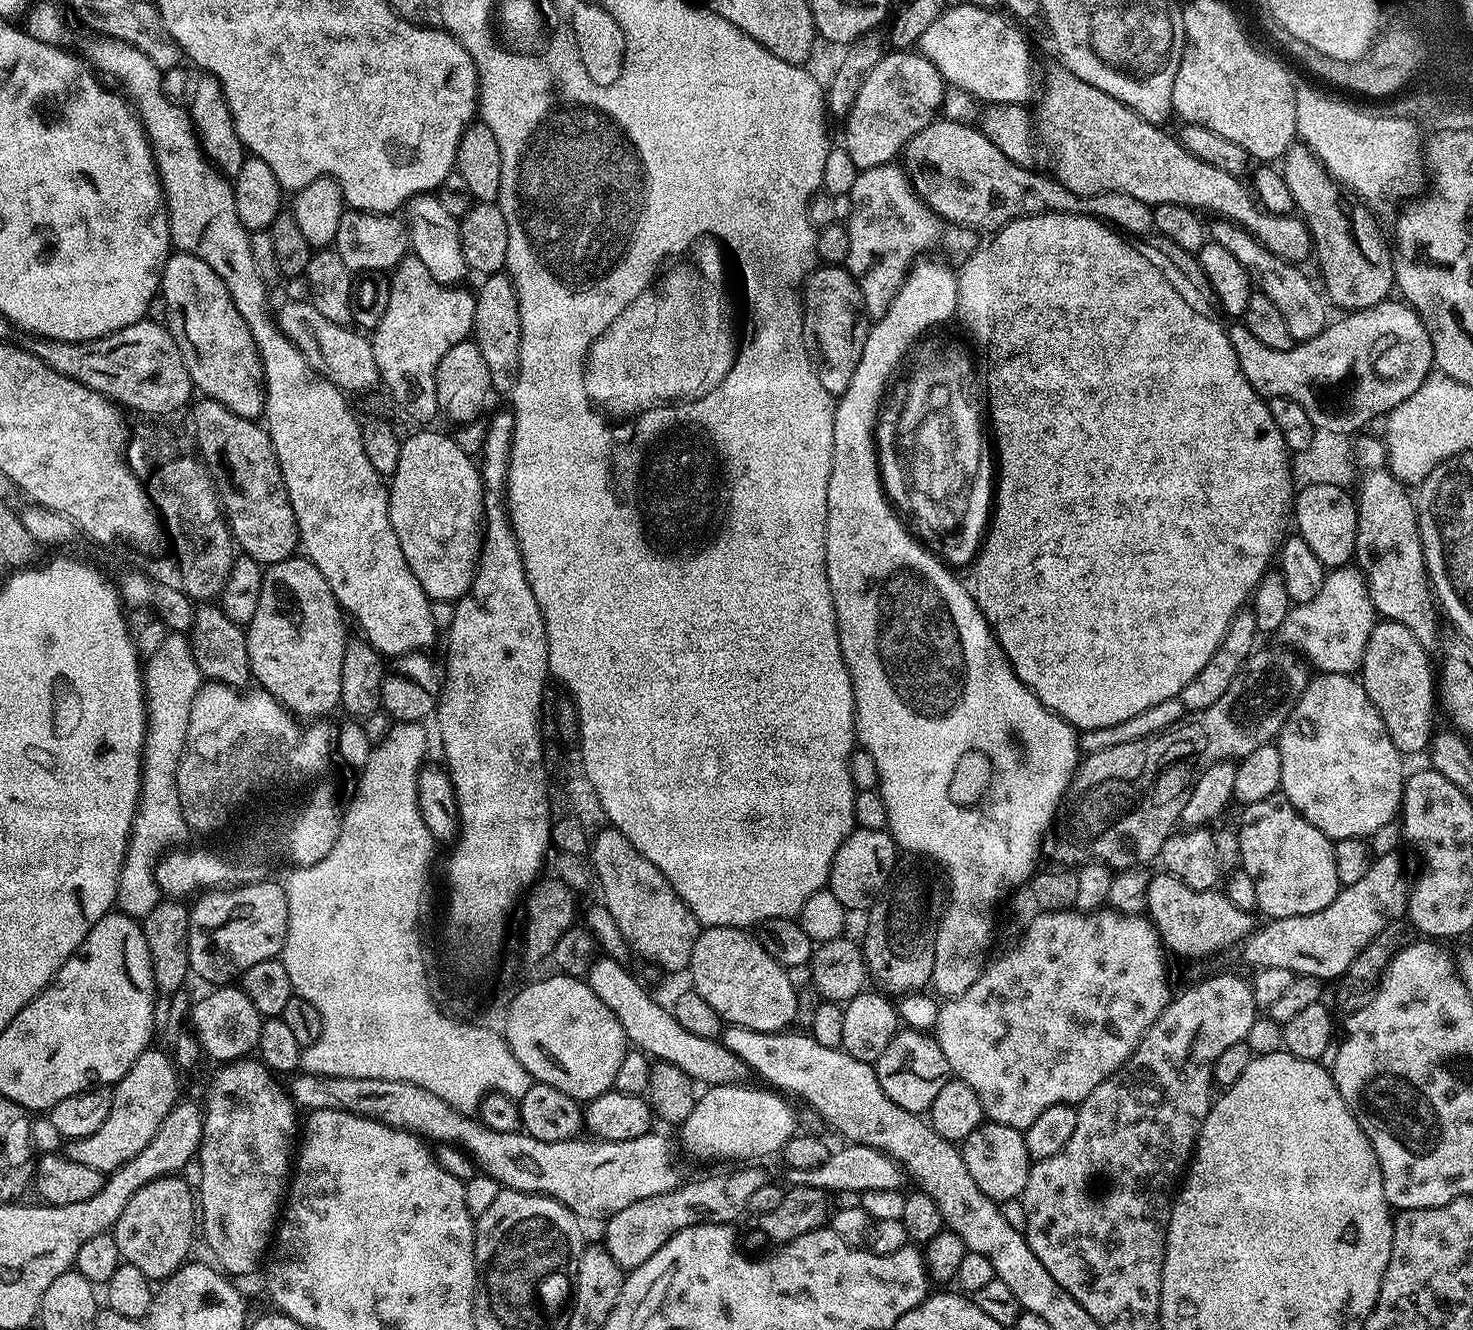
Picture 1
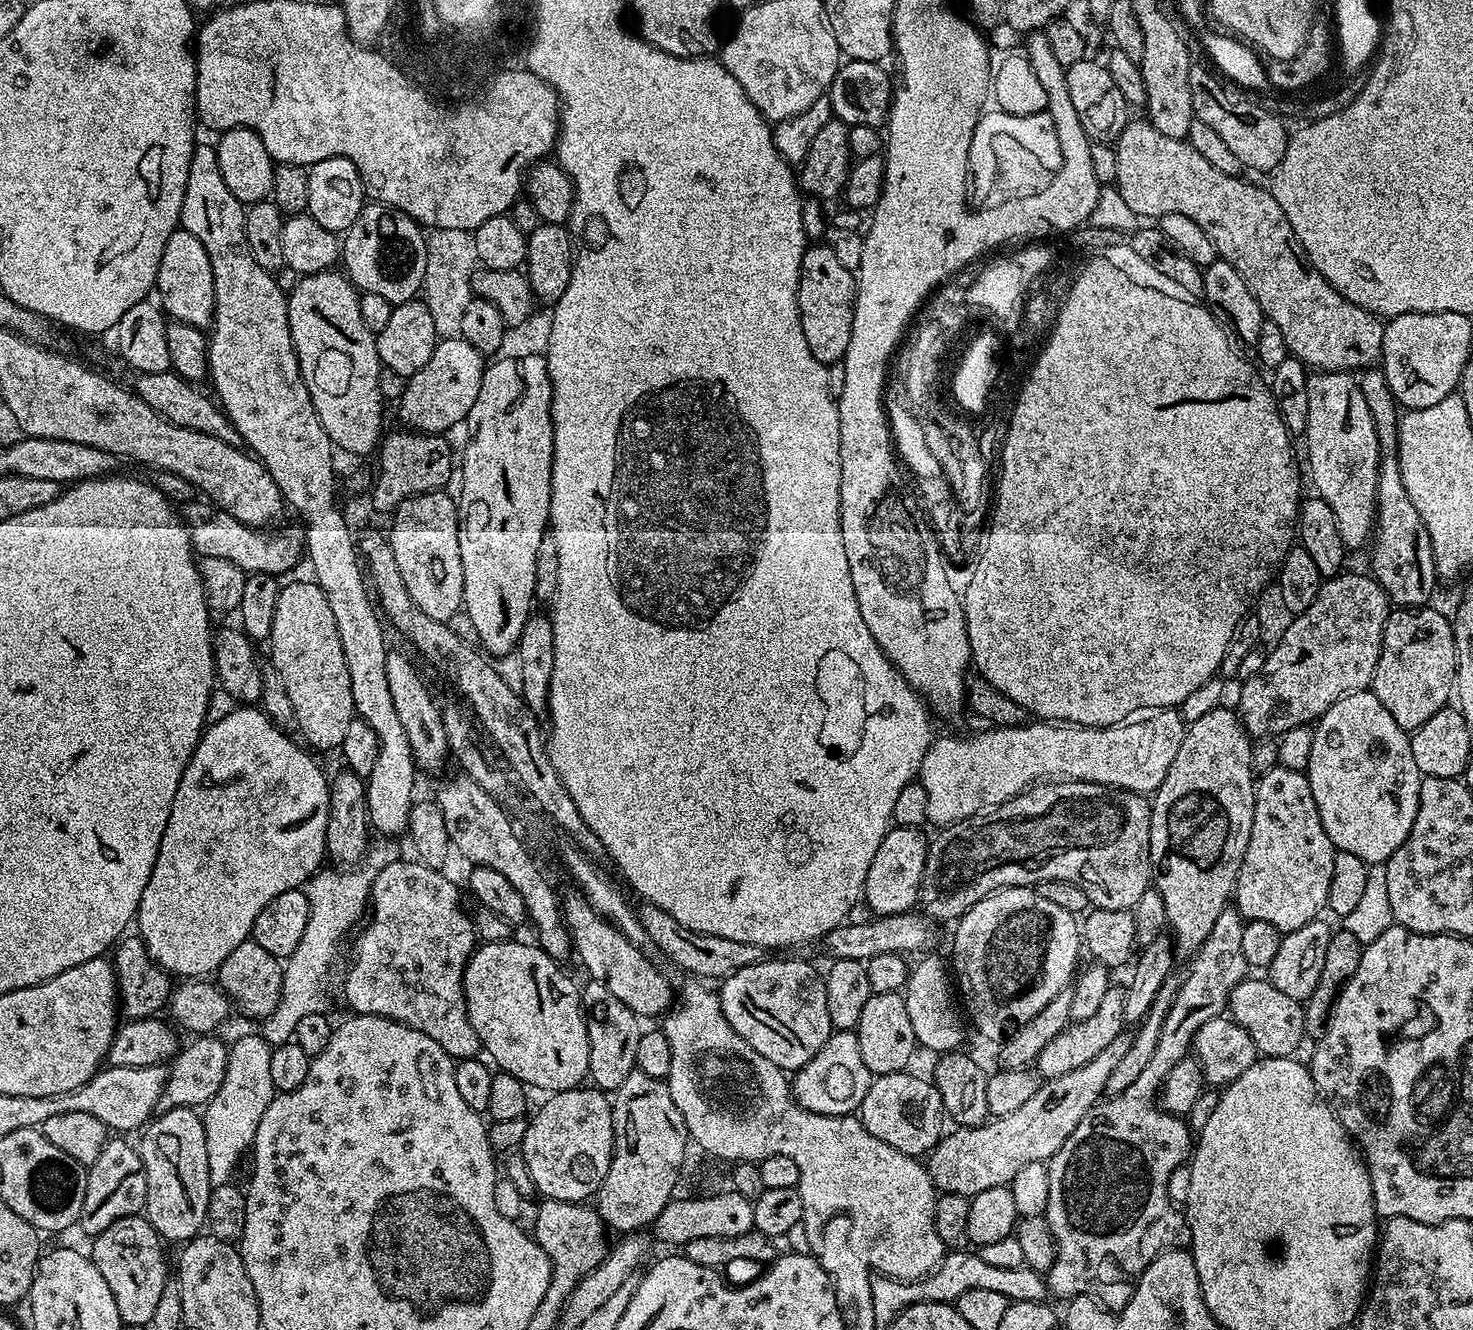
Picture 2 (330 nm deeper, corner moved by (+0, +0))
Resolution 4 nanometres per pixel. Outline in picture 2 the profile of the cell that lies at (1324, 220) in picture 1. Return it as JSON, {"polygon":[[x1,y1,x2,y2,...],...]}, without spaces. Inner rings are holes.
{"polygon":[[1373,366,1371,368,1363,369,1359,373,1358,383,1362,390,1362,398,1366,398,1366,406,1370,406,1370,418,1374,418,1374,430,1378,434,1378,446,1380,447,1380,469,1378,470,1378,486,1376,487,1376,523,1374,525,1374,535,1370,540,1370,549,1372,548,1372,568,1370,568,1371,575,1375,576,1376,580,1382,586,1384,593,1388,595,1389,601,1396,606,1424,606,1429,603,1428,600,1432,596,1432,591,1438,585,1438,577,1436,574,1436,563,1434,562,1434,554,1430,546,1430,534,1426,530,1426,526,1422,522,1422,514,1418,514,1418,510,1414,510,1414,502,1410,502,1410,494,1406,494,1406,486,1402,486,1402,470,1400,469,1400,458,1397,456,1398,450,1398,430,1400,429,1401,413,1398,411,1396,399,1392,397,1390,386,1386,382,1383,371,1379,367]]}

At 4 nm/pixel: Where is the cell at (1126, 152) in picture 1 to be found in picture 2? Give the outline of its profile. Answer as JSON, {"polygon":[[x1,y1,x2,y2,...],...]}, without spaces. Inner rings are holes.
{"polygon":[[1136,118,1129,119,1127,126,1122,130,1122,134,1114,141,1114,147,1118,158,1118,174,1116,175,1115,188,1120,192,1123,201,1130,206,1134,214,1140,218,1146,218,1146,216,1158,218,1162,214,1173,212,1174,214,1186,214,1186,218,1191,218,1194,222,1198,222,1198,226,1202,226,1202,230,1206,230,1206,234,1214,242,1217,257,1230,262,1230,266,1234,266,1234,270,1238,270,1238,274,1242,274,1246,286,1250,286,1250,294,1254,294,1254,298,1258,302,1260,309,1264,311,1266,319,1274,322,1274,326,1278,326,1278,330,1282,330,1282,338,1286,338,1286,346,1291,355,1297,356,1309,369,1319,370,1320,372,1355,373,1357,370,1373,367,1380,360,1385,321,1379,316,1373,316,1372,313,1364,308,1354,306,1346,298,1342,298,1338,294,1338,290,1334,290,1334,286,1330,286,1330,282,1326,282,1326,278,1322,274,1318,274,1315,268,1305,263,1301,253,1298,251,1294,230,1290,226,1290,222,1286,222,1286,214,1282,214,1282,206,1278,206,1278,202,1267,187,1259,188,1256,184,1243,184,1243,179,1240,176,1222,174,1222,170,1217,170,1216,167,1210,166,1210,162,1206,162,1206,158,1202,158,1202,154,1198,154,1198,150,1194,150,1194,146,1190,146,1187,139,1166,138,1166,134,1158,134,1158,130,1154,130,1154,126,1144,118,1140,118,1140,120,1136,120]]}

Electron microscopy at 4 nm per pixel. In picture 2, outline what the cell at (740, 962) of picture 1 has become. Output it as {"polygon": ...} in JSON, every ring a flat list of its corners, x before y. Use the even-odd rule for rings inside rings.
{"polygon":[[765,958,754,966,742,966,742,970,723,980,718,995,726,1022,762,1058,770,1058,779,1068,795,1070,806,1066,832,1037,824,976,804,960]]}

